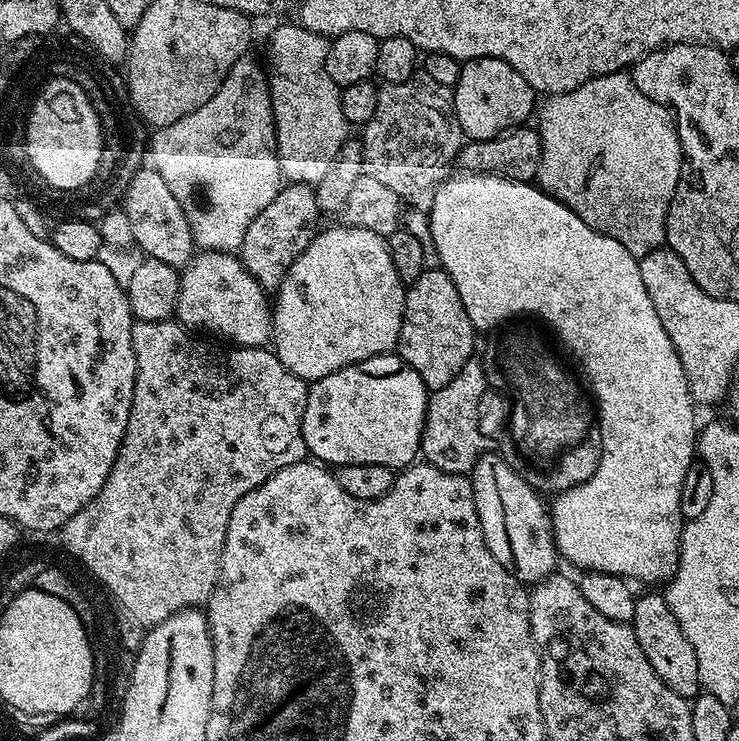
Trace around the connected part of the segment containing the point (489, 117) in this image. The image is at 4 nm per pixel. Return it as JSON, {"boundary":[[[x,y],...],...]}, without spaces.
{"boundary":[[[478,58],[467,61],[461,67],[460,77],[452,93],[454,110],[460,123],[460,131],[470,140],[489,140],[511,128],[521,127],[524,120],[538,104],[537,93],[532,91],[530,82],[504,60]]]}

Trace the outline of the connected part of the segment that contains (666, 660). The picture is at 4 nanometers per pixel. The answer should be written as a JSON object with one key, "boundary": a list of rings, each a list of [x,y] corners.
{"boundary":[[[659,591],[649,596],[637,595],[631,625],[638,638],[638,646],[642,646],[642,654],[646,654],[646,658],[650,658],[650,666],[654,666],[654,674],[658,674],[658,678],[662,678],[662,682],[666,682],[666,686],[670,686],[670,690],[677,692],[683,700],[696,701],[702,693],[698,657],[694,654],[694,646],[690,646],[690,638],[682,634],[682,626],[678,626],[674,610],[670,610]]]}

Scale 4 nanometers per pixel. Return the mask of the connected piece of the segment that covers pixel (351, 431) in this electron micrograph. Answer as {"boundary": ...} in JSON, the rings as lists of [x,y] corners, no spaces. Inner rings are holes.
{"boundary":[[[398,354],[371,356],[342,370],[334,370],[334,374],[326,374],[326,378],[311,381],[302,418],[304,441],[309,453],[328,466],[377,464],[403,470],[421,455],[420,439],[429,395],[430,389],[418,376],[418,370],[411,368]]]}

